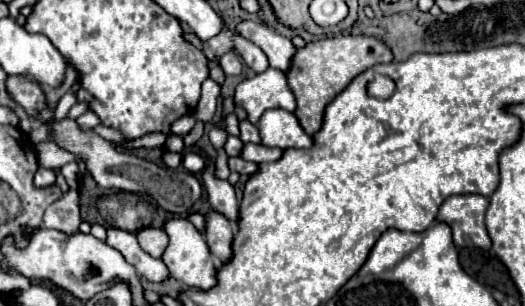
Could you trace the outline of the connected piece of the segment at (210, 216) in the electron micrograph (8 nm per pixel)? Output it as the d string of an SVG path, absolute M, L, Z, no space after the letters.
M210 210L206 214L206 242L210 252L220 262L228 262L232 258L232 238L234 238L234 224L220 212Z

